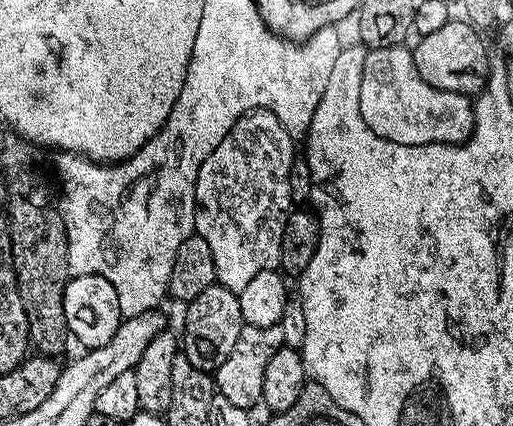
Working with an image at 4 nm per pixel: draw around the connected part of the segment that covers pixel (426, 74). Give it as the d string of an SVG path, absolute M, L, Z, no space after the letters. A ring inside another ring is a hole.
M451 19L447 23L443 23L443 27L439 27L439 31L431 31L431 35L420 38L416 42L418 45L412 46L413 62L419 71L419 75L436 89L455 91L466 95L480 94L481 90L489 84L491 56L490 50L485 50L485 41L480 36L482 34L465 19L460 19L460 21Z

